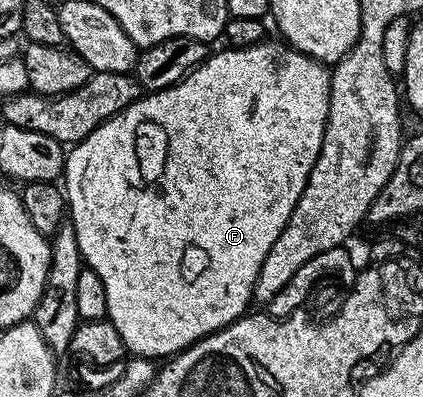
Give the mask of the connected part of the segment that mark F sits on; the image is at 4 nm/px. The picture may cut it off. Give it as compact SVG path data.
M268 39L253 47L223 47L220 53L212 52L206 61L195 66L194 71L183 80L167 89L157 89L140 96L138 101L125 107L125 111L113 115L104 125L99 125L97 131L89 134L85 140L74 142L66 154L65 196L69 206L69 224L75 229L79 254L83 256L86 268L97 271L97 275L101 275L101 283L105 283L106 320L117 327L117 335L121 335L128 354L170 359L202 337L232 325L248 312L247 304L252 304L255 284L265 257L269 255L273 243L277 243L277 235L281 235L289 223L317 163L325 135L331 94L328 66L305 56L286 43L276 41Z

